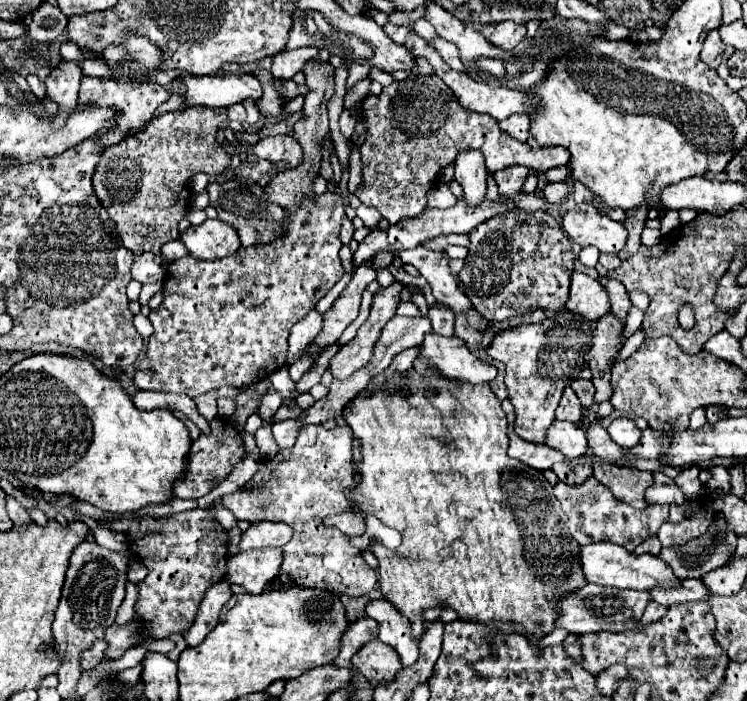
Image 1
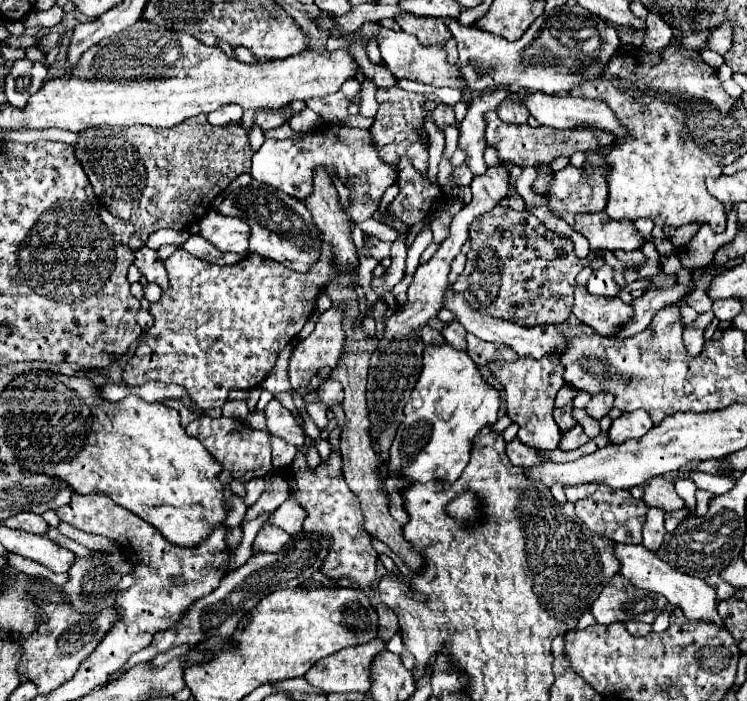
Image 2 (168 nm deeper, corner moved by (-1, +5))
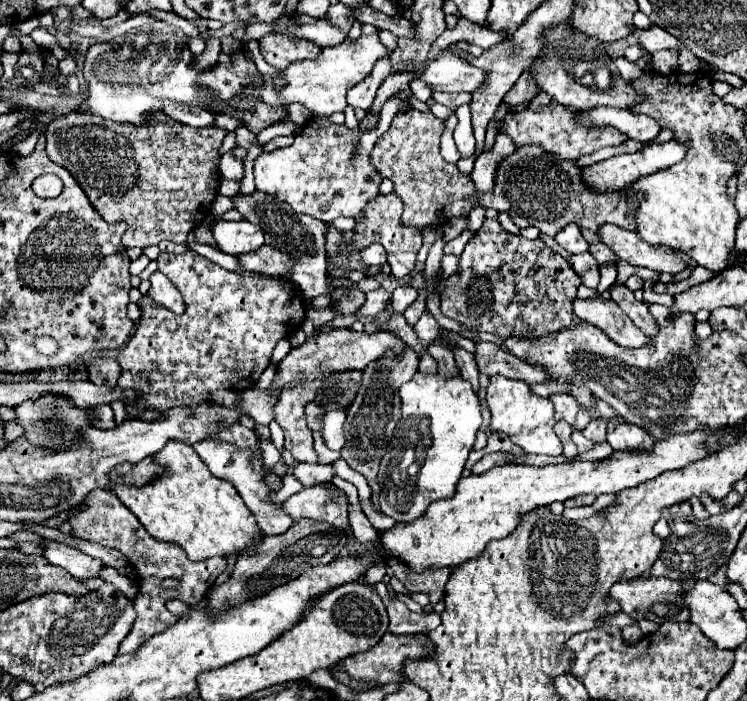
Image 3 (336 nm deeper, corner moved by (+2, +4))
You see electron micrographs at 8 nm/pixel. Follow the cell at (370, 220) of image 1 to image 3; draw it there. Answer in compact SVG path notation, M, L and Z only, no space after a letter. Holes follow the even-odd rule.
M396 96L388 98L372 132L360 132L360 128L352 130L344 124L338 126L330 118L314 118L294 136L294 144L262 152L254 160L256 188L288 202L298 214L308 214L322 222L334 222L338 216L356 218L368 200L380 196L378 186L382 176L372 168L370 152L376 146L376 140L390 128L396 112L404 108L406 104Z

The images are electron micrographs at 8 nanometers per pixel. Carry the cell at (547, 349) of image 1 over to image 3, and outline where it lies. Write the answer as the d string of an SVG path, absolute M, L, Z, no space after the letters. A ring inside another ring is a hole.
M492 376L488 386L488 406L492 412L490 430L498 430L510 436L514 444L518 444L528 454L548 454L558 456L562 454L562 442L554 434L554 408L548 398L540 398L530 390L526 382L510 382L504 376Z

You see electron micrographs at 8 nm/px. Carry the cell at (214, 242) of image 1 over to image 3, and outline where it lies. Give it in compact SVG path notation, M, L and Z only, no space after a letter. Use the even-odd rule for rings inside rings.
M218 220L212 226L212 234L214 234L214 240L218 242L220 250L226 254L232 254L232 256L252 252L264 244L262 230L246 220L240 220L240 222Z

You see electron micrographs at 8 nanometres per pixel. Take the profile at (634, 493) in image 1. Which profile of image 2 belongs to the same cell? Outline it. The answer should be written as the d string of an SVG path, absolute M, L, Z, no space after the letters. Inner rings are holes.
M655 477L655 479L649 479L645 483L643 501L649 507L657 507L657 509L661 509L665 513L671 513L671 511L677 511L677 509L685 509L685 501L677 495L673 483L663 479L663 477Z

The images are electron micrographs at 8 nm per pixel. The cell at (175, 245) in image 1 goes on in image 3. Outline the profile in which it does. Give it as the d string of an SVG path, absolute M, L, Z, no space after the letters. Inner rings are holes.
M262 246L250 254L240 254L236 260L244 270L288 278L288 268L290 268L288 254L284 254L272 246Z

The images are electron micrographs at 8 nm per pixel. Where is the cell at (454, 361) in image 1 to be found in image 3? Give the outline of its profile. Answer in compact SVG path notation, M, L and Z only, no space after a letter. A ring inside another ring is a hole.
M438 374L412 378L400 388L400 398L402 418L378 472L380 508L396 522L412 522L426 512L428 504L454 496L482 424L482 406L478 394L460 374L454 378Z

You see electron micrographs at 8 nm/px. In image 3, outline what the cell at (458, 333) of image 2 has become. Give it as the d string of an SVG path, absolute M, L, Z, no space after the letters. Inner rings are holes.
M456 350L456 366L460 368L460 374L472 384L472 388L478 392L480 384L478 384L478 366L476 366L476 360L474 360L474 354L466 352L466 350Z

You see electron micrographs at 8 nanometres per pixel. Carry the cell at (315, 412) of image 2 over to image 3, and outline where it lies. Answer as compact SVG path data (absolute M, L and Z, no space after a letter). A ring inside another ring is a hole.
M314 432L314 450L318 452L318 462L320 464L332 464L336 458L340 458L338 452L330 450L326 444L324 444L324 438L320 432Z

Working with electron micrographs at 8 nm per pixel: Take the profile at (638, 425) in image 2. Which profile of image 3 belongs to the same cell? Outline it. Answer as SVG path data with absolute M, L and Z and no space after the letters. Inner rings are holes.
M622 422L612 432L608 432L608 444L618 452L622 452L622 450L626 452L626 450L636 450L640 446L650 448L654 444L654 440L652 440L652 436L648 436L648 432L644 432L644 428Z

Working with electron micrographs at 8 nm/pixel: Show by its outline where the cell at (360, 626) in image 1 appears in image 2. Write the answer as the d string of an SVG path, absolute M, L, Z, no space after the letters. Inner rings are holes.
M379 603L377 611L379 611L379 637L383 641L389 641L399 631L397 615L385 603Z

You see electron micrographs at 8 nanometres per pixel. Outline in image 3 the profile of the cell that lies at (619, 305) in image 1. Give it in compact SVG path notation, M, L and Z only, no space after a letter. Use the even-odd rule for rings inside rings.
M590 252L576 254L568 262L574 268L574 272L580 276L580 280L582 280L584 286L588 286L592 290L598 286L598 282L600 282L600 268L598 268L596 258Z

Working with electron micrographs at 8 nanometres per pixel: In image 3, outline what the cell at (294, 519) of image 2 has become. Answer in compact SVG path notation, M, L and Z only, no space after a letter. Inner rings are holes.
M316 484L292 494L282 506L284 512L292 516L294 524L308 518L316 522L328 522L336 528L348 528L346 494L342 490L326 490L322 484Z

